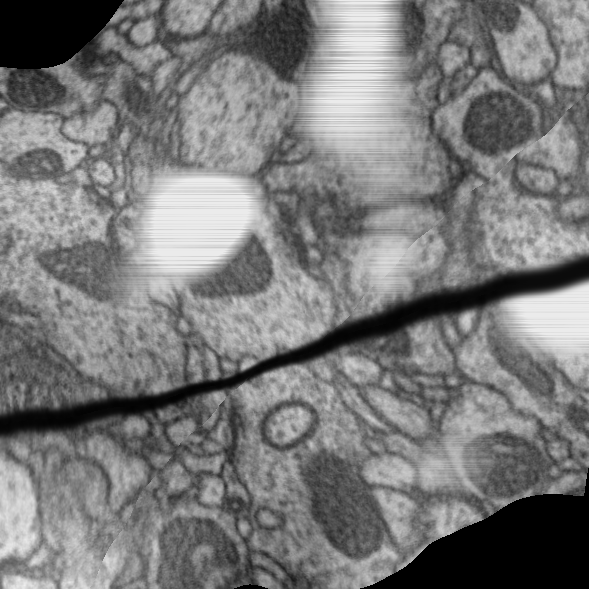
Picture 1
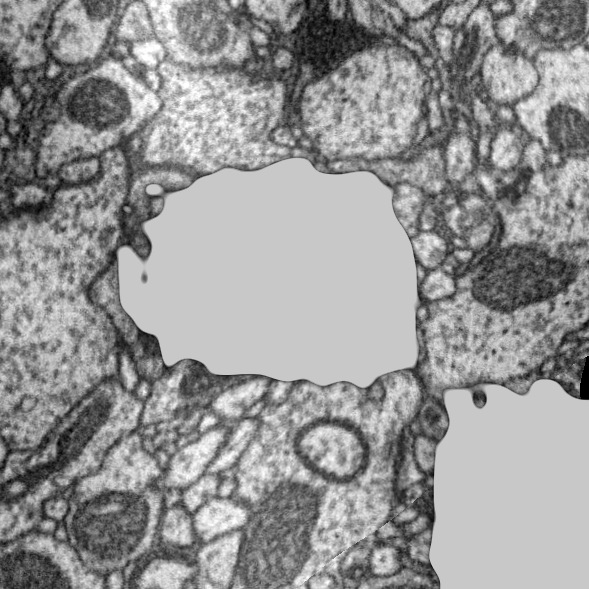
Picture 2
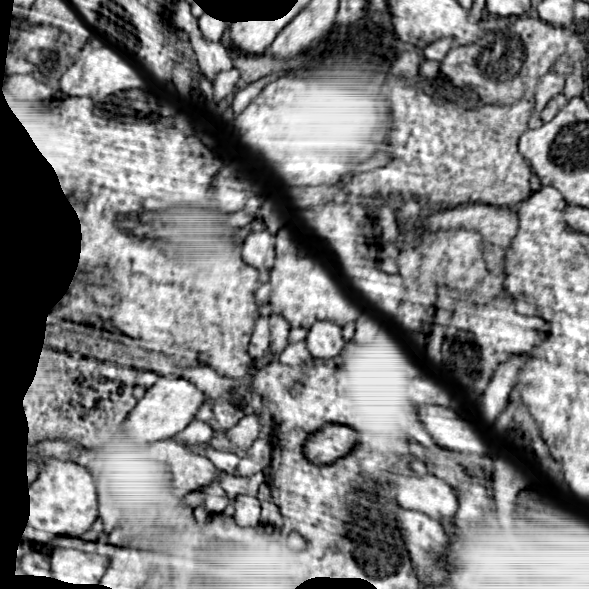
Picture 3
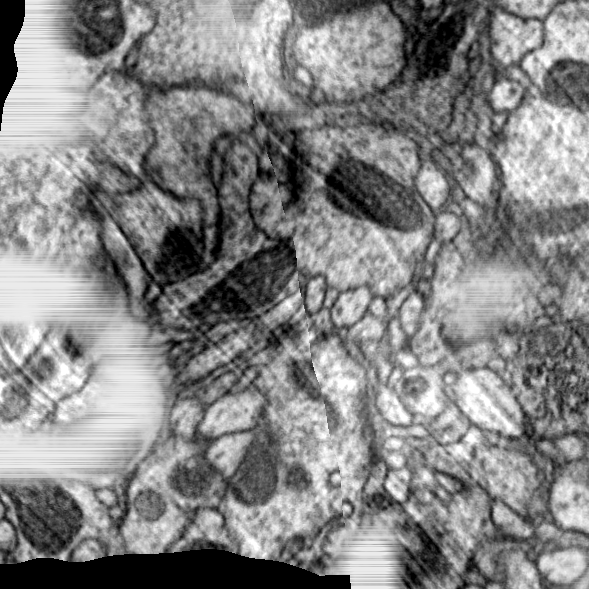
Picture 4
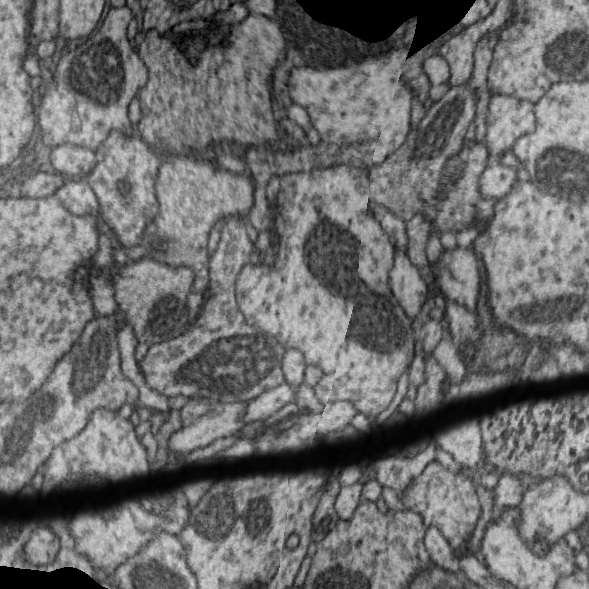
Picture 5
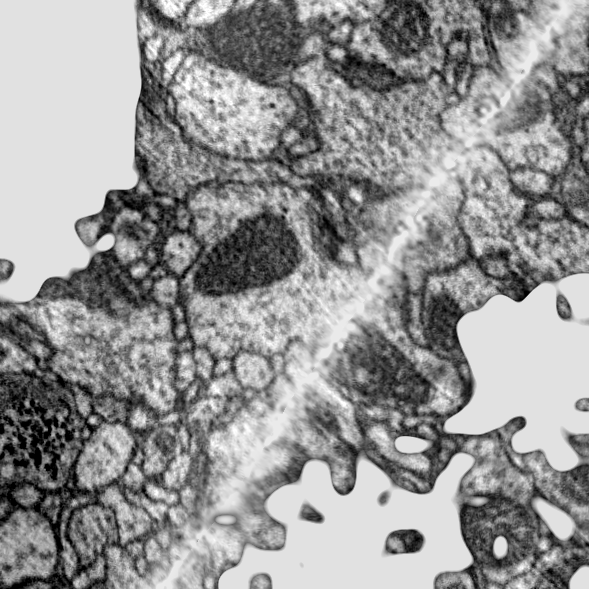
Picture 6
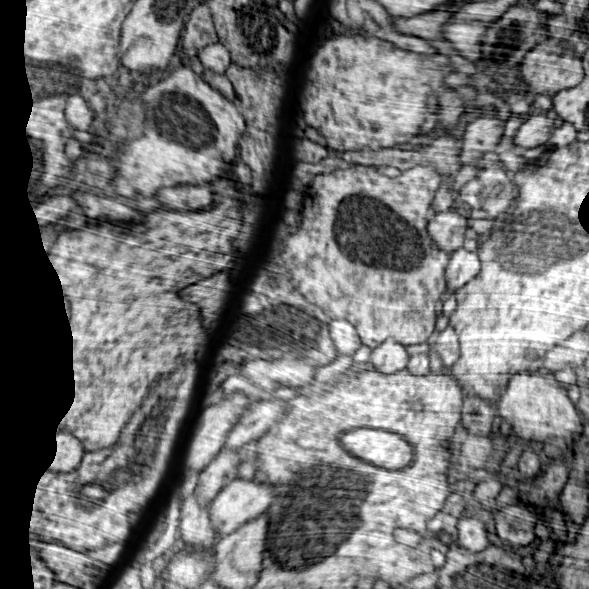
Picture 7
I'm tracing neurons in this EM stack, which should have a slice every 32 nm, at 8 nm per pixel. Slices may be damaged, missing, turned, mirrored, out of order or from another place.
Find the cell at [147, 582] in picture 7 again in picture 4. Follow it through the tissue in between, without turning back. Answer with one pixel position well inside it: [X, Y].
[105, 496]

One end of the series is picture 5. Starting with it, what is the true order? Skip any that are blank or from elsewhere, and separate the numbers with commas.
5, 4, 6, 3, 1, 2, 7

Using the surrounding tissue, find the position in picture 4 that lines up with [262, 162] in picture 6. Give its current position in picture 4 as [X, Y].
[334, 106]

